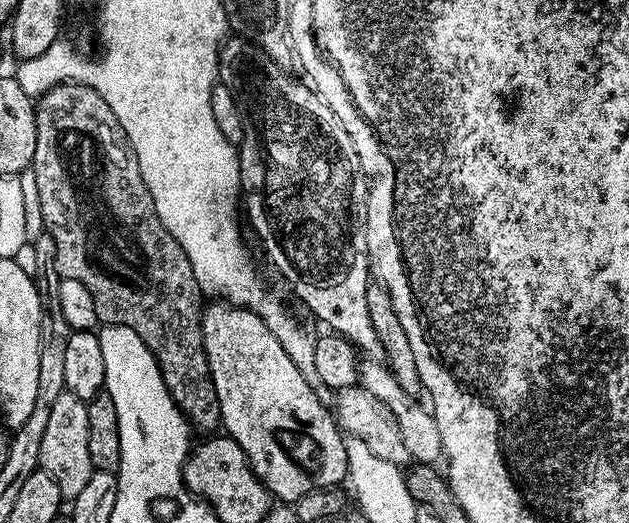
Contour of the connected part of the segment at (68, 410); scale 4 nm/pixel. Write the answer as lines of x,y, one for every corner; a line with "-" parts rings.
63,390
53,401
49,409
49,425
45,425
45,433
41,436
41,453
39,465
42,470
57,481
57,489
61,489
64,500
74,501
77,493
85,489
92,473
89,457
89,413
87,403
76,397
71,391

